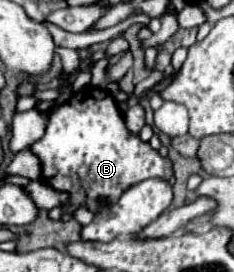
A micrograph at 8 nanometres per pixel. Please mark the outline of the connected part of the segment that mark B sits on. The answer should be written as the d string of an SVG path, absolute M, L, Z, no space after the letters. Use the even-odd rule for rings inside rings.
M86 85L84 89L76 91L68 101L56 105L48 113L46 133L42 139L38 139L36 143L30 145L30 151L40 159L42 181L56 191L68 193L68 201L60 205L62 221L70 221L74 211L80 207L86 207L86 209L98 213L104 207L102 201L106 201L106 207L114 205L126 189L130 189L132 185L136 185L144 179L150 179L150 177L170 179L174 175L170 157L162 157L156 149L150 147L150 143L142 141L138 133L132 133L124 123L124 115L118 109L116 99L106 89L98 89L92 85Z

